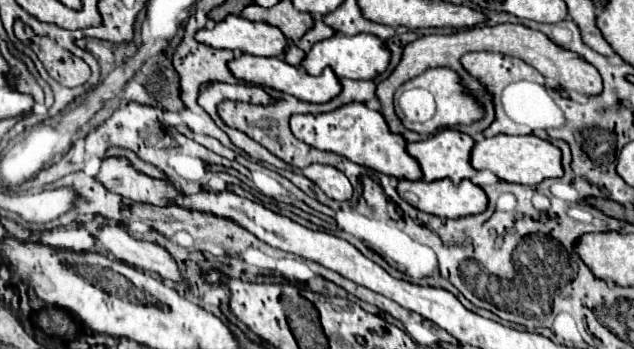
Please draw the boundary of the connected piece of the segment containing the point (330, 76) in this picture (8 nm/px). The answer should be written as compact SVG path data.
M238 54L230 64L228 64L230 72L250 84L256 86L266 86L290 96L296 96L304 102L312 102L312 104L322 104L322 102L330 102L332 98L336 98L342 92L342 84L338 80L338 76L332 72L332 68L326 68L320 76L310 76L306 70L290 66L288 62L280 60L280 58L260 58L260 56L250 56L250 54Z

